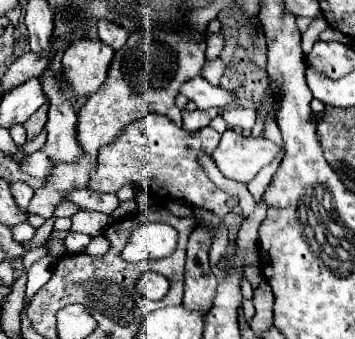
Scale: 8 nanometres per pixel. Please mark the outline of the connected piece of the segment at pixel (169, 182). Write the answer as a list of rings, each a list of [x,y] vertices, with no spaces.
[[[147,113],[141,121],[131,123],[115,143],[107,145],[99,153],[97,169],[91,173],[89,191],[93,193],[115,193],[123,185],[136,185],[152,192],[163,191],[171,199],[183,199],[193,207],[209,209],[221,219],[229,213],[231,205],[239,205],[239,199],[219,189],[203,171],[199,155],[211,155],[219,145],[219,133],[213,127],[205,127],[197,133],[187,133],[177,127],[169,117]]]

